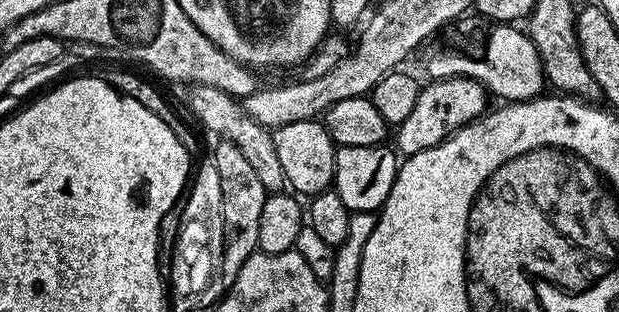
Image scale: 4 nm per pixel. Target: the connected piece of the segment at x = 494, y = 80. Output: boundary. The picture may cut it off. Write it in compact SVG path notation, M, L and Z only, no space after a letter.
M498 23L489 30L484 56L479 59L474 55L467 55L453 47L438 49L426 61L427 78L440 81L445 77L471 77L485 85L491 94L494 93L506 103L515 101L530 101L543 94L546 87L545 73L539 52L531 43L529 34L518 30L510 23Z

